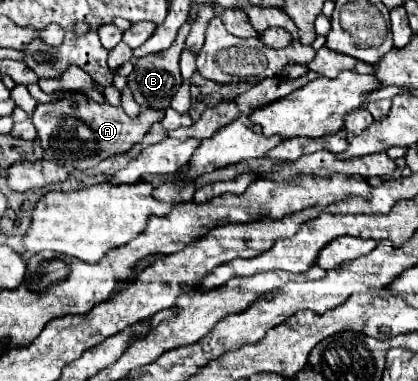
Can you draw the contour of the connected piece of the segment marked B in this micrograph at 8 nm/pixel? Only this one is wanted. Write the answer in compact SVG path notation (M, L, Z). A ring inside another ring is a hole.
M186 21L178 35L176 35L176 41L172 43L170 49L158 53L158 55L146 55L146 57L140 57L138 63L134 65L134 71L128 75L128 89L132 91L136 103L142 107L142 109L166 109L170 107L170 101L172 101L172 95L176 95L176 87L180 87L182 83L182 77L180 77L180 67L178 67L178 59L180 59L180 53L182 53L182 47L184 47L184 41L186 41L186 35L190 33L192 29L192 21Z

